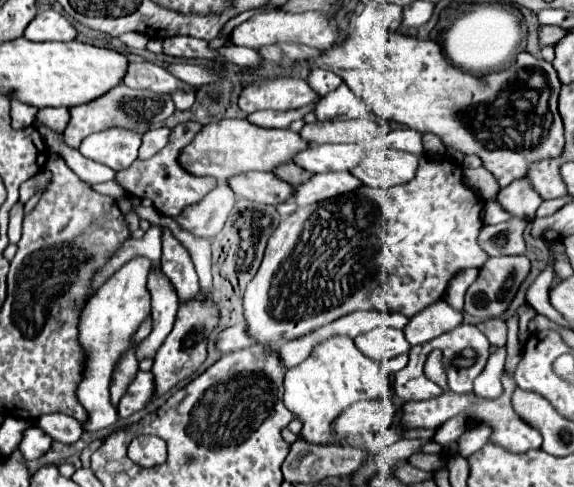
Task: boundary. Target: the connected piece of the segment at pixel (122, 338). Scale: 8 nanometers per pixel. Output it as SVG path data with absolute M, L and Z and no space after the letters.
M133 258L123 266L123 270L117 270L91 300L87 302L81 322L79 322L79 342L83 344L87 352L85 362L85 378L77 388L77 398L83 404L83 408L89 412L89 420L83 426L85 432L97 432L103 428L111 428L117 420L117 408L109 400L109 382L113 376L113 368L119 360L119 354L123 354L131 346L131 336L139 328L139 324L147 318L151 312L151 296L147 290L147 270L151 270L151 262L147 258Z

